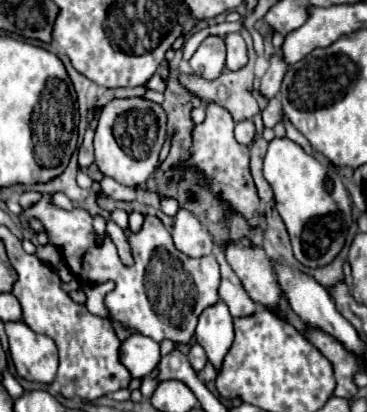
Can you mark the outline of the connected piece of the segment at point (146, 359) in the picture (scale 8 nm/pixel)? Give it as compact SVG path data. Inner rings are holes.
M134 333L126 341L122 341L120 361L132 377L144 379L146 375L150 375L150 371L158 367L160 357L160 343L144 337L142 333Z

